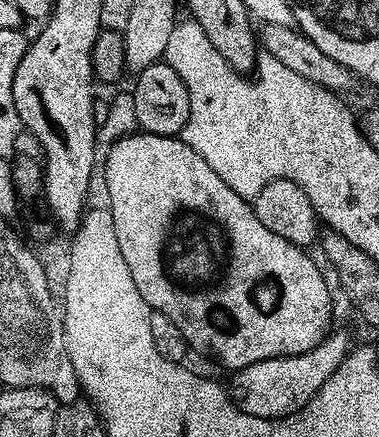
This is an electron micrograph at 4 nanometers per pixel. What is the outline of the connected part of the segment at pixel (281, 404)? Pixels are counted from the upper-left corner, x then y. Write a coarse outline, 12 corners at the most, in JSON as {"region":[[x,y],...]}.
{"region":[[332,331],[296,357],[236,368],[229,392],[261,419],[301,411],[353,342]]}

